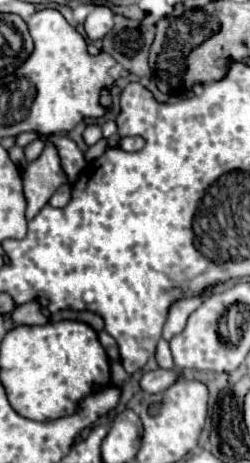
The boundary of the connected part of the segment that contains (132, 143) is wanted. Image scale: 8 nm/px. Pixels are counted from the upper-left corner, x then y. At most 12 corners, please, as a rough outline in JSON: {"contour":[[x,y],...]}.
{"contour":[[117,137],[123,151],[139,151],[145,141],[141,137]]}

